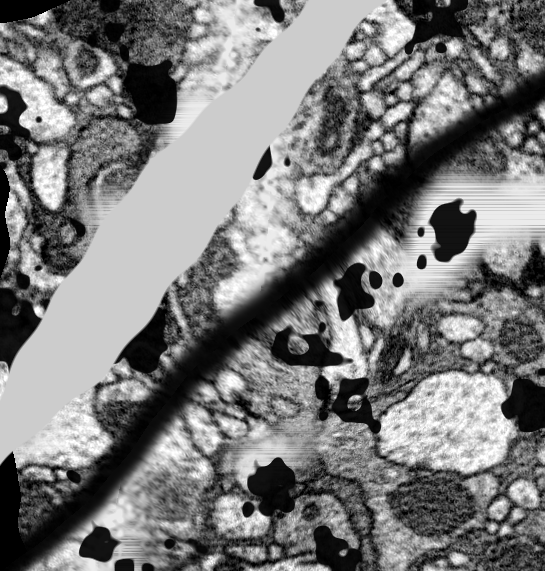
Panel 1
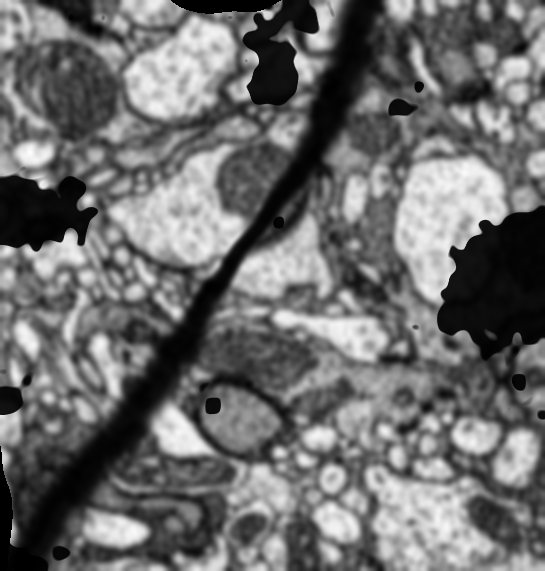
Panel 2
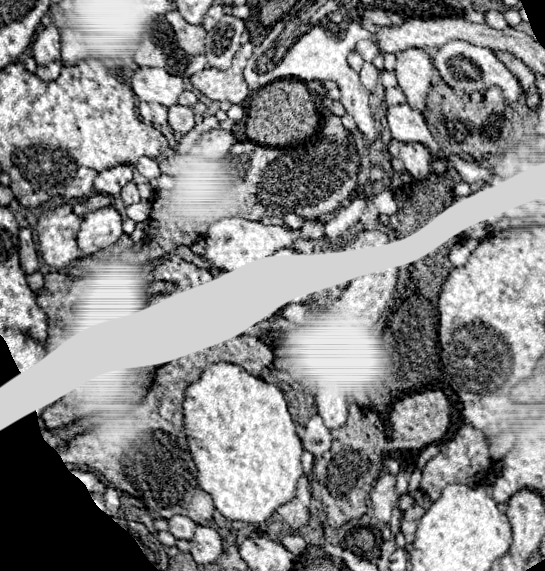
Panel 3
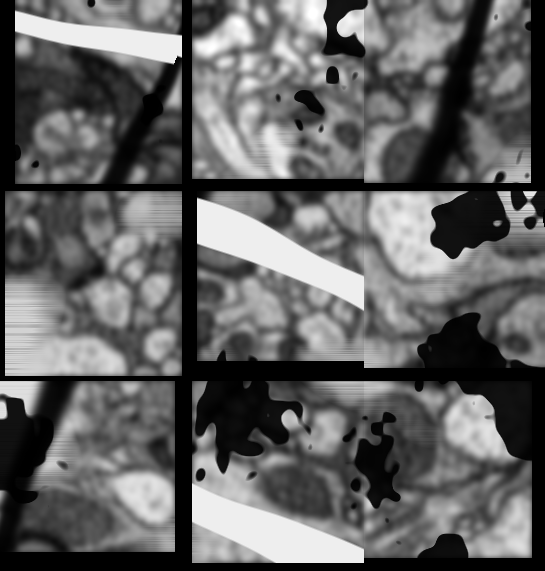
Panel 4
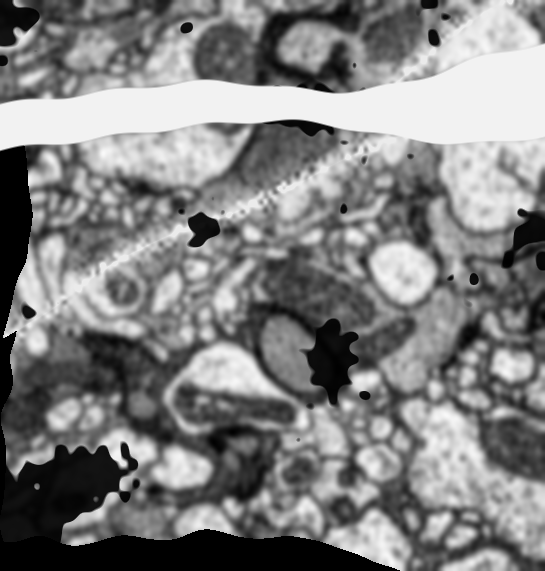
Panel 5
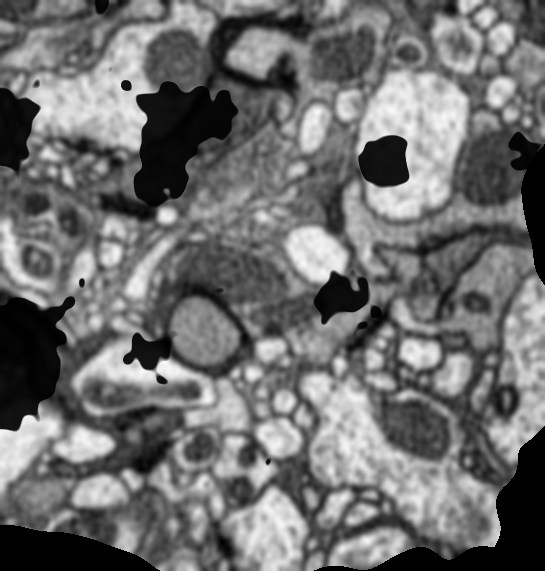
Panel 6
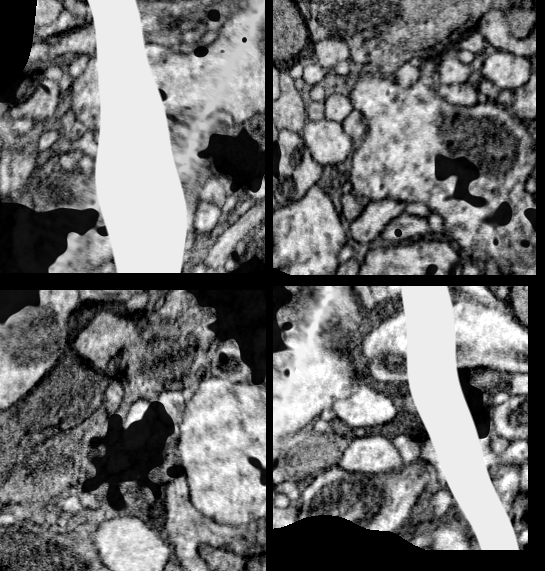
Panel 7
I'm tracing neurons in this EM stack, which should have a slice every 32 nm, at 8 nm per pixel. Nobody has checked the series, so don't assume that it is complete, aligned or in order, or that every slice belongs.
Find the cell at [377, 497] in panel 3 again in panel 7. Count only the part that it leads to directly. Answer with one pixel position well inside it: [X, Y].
[175, 302]

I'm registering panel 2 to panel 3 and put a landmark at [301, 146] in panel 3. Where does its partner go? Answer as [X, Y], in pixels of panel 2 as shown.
[241, 379]

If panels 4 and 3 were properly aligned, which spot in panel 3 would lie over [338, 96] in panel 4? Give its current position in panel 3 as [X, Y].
[486, 161]

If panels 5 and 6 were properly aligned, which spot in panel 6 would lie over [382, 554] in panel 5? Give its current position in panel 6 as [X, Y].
[280, 535]

